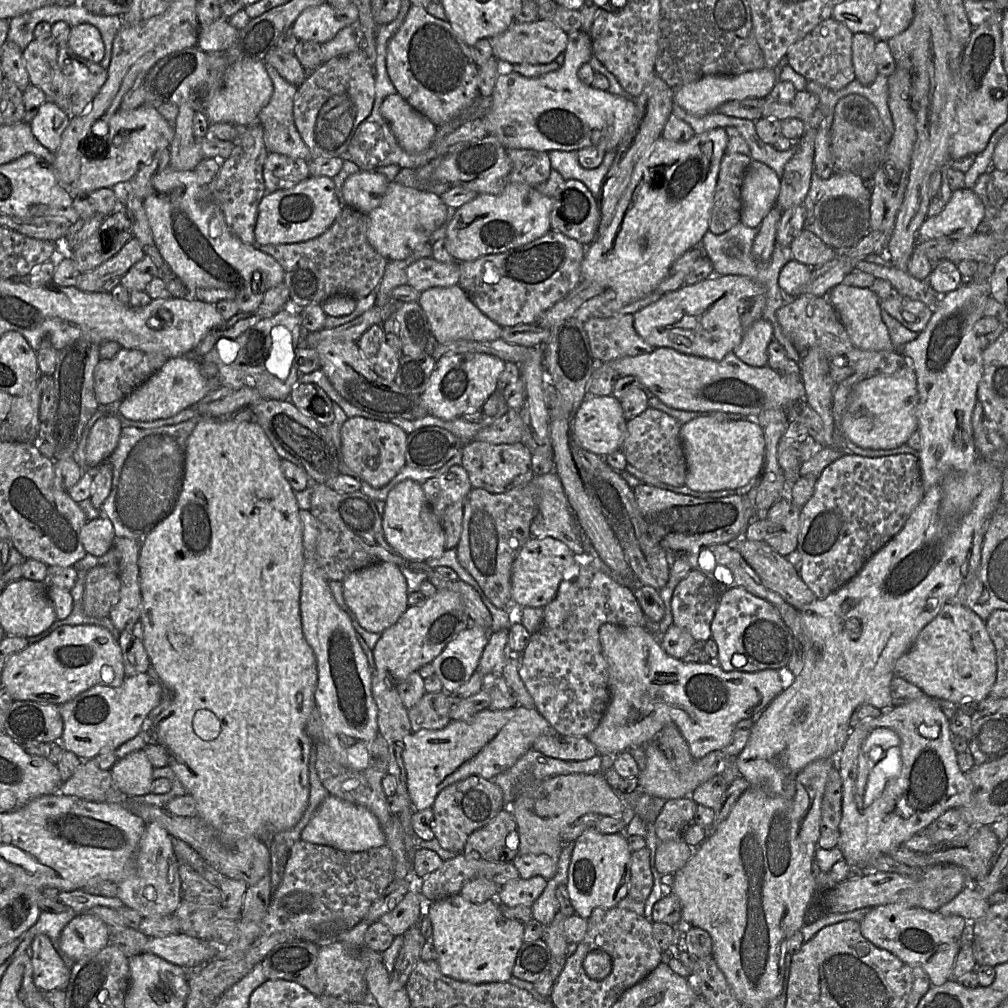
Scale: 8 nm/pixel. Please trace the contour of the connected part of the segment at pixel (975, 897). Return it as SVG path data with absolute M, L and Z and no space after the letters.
M965 888L953 900L940 907L942 915L958 915L966 920L966 925L972 925L982 918L991 904L984 899L975 888Z

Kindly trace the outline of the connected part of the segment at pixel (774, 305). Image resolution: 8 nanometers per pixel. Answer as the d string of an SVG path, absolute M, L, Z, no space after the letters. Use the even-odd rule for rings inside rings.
M739 221L734 227L720 235L713 234L708 230L701 240L700 247L702 248L704 255L707 256L712 262L714 272L716 274L745 276L755 281L763 288L766 303L763 310L762 319L772 324L774 340L783 346L788 358L798 362L800 360L800 355L791 341L784 335L776 318L777 310L788 303L787 298L790 297L786 296L780 289L778 285L778 277L782 268L788 262L793 260L791 257L791 252L789 251L788 247L783 248L776 243L772 256L768 262L757 261L752 253L752 247L757 237L757 233L758 229L747 227Z

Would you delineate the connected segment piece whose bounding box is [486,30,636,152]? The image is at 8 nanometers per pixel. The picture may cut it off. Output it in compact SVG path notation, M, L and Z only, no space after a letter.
M583 30L568 34L565 62L559 70L528 78L511 71L497 77L486 127L506 149L539 152L579 151L586 147L616 150L635 117L634 101L583 84L578 71L593 56L592 40Z

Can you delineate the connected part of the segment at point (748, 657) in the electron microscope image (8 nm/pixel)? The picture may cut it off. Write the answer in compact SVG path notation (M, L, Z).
M743 588L722 591L711 623L711 638L718 646L715 662L727 672L782 669L794 648L794 638L777 609Z

